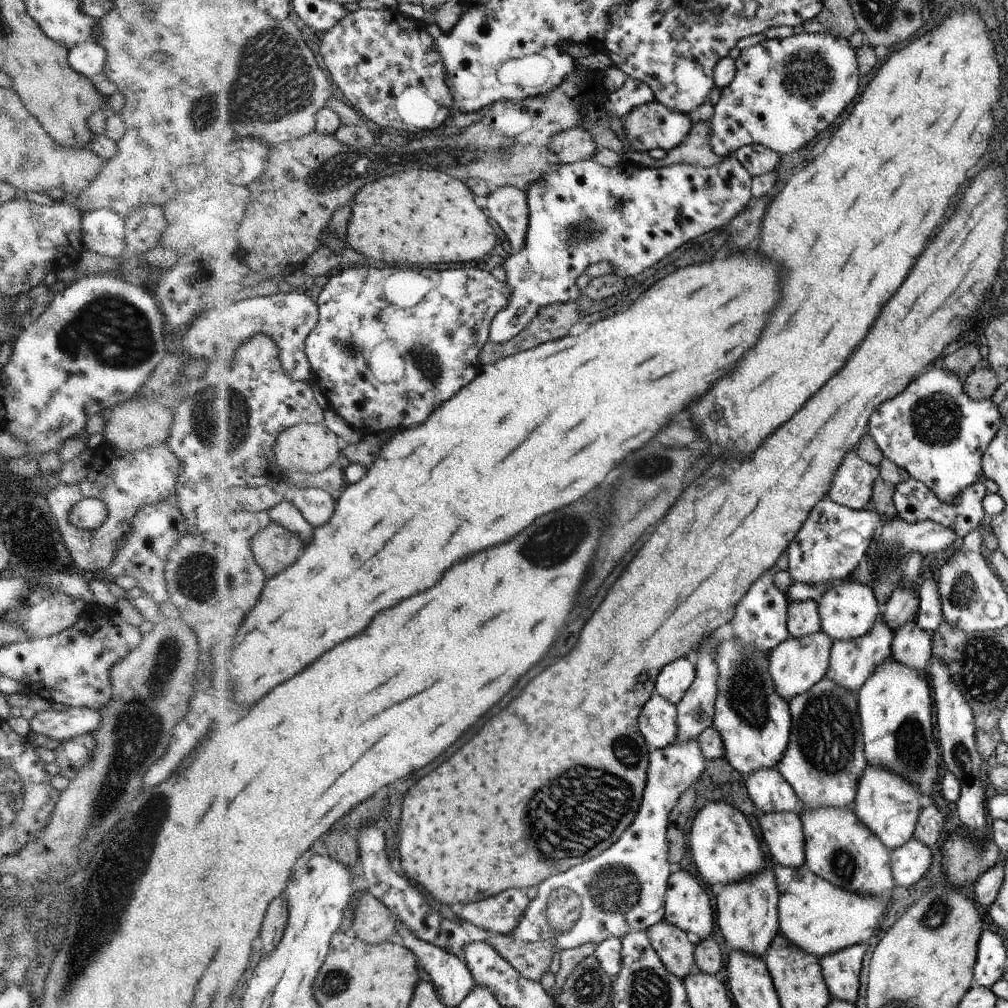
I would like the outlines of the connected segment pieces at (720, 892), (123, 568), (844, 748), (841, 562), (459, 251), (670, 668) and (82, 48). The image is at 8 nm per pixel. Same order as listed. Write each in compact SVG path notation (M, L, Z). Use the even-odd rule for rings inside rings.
M772 867L762 870L742 882L726 884L715 890L715 907L717 908L718 930L733 950L742 950L765 958L770 944L780 933L780 890L777 877Z
M172 492L168 496L168 500L164 500L164 502L158 502L158 504L150 502L146 506L142 506L132 520L132 530L124 536L124 546L112 558L110 566L98 572L95 577L109 584L117 578L130 576L130 578L137 580L138 588L144 590L145 594L155 601L160 603L170 600L164 566L170 560L170 552L176 546L176 542L182 540L186 534L190 534L185 530L186 522L178 510L176 502L175 492Z
M824 676L808 692L790 700L792 728L786 752L776 768L798 796L799 812L816 808L844 808L854 803L861 777L869 765L865 756L858 699L856 692L848 692Z
M825 497L786 552L792 583L826 584L840 582L867 557L867 552L882 529L883 518L871 510L856 510L842 506Z
M416 167L408 172L388 175L356 191L354 209L348 223L349 245L363 254L372 264L383 266L429 267L436 264L473 265L496 244L496 232L490 226L486 214L476 206L473 191L466 181L446 171L429 171Z
M680 658L662 668L662 676L658 676L655 691L670 704L677 705L685 698L696 679L697 668L694 664L686 658Z
M94 40L76 44L67 54L68 64L80 74L88 78L101 78L107 52Z

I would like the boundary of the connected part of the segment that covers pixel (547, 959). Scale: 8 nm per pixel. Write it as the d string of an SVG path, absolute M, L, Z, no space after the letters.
M511 933L496 937L490 936L486 939L486 944L490 944L522 976L534 982L539 982L549 971L555 951L550 941L528 942L512 936Z

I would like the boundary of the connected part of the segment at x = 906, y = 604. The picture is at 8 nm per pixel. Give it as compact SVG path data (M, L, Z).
M900 584L890 595L888 602L882 605L880 619L894 632L917 619L920 602L918 591L916 587L906 588Z

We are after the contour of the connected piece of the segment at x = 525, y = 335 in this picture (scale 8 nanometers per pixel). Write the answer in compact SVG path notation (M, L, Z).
M565 302L564 304L549 304L541 311L538 316L525 328L520 335L515 336L512 340L502 344L488 341L484 350L481 351L481 361L483 365L496 363L497 360L527 351L528 349L556 340L568 334L570 326L580 320L578 306L576 302Z

